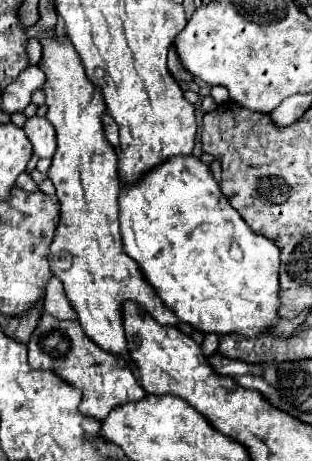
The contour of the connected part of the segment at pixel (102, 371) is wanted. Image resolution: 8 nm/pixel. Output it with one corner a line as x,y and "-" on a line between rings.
42,314
36,330
32,332
32,338
28,342
28,362
32,368
40,370
52,370
60,378
68,380
68,384
82,390
82,404
80,412
84,416
102,420
108,416
108,412
124,402
142,400
146,392
134,378
130,370
130,362
122,356
116,356
112,352
104,352
100,346
96,346
80,328
80,324
56,320
50,314

